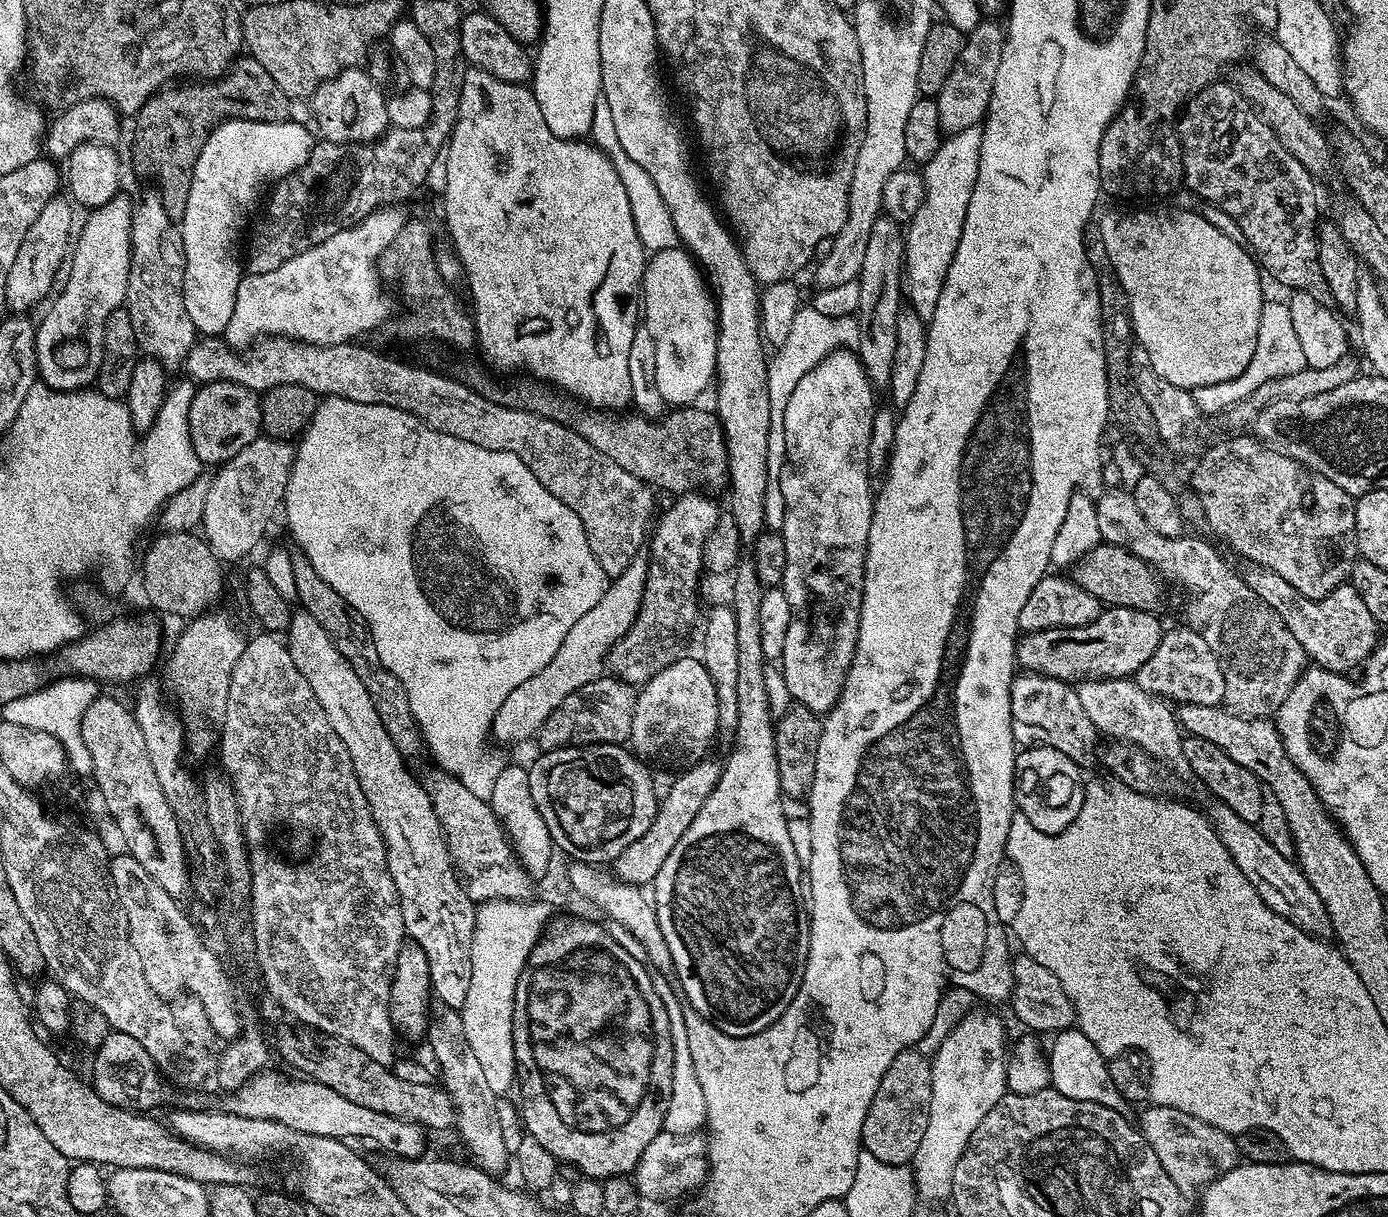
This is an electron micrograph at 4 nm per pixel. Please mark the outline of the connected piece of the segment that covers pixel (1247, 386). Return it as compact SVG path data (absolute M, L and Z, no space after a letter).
M1266 302L1260 311L1254 354L1246 366L1246 370L1242 370L1242 374L1238 374L1238 378L1230 378L1230 382L1218 382L1214 386L1194 388L1191 389L1191 394L1196 405L1200 407L1201 413L1223 414L1235 404L1245 400L1255 388L1262 386L1262 382L1270 382L1270 378L1282 378L1286 374L1294 374L1305 366L1302 346L1298 343L1298 334L1294 334L1294 322L1290 322L1290 310L1287 303Z

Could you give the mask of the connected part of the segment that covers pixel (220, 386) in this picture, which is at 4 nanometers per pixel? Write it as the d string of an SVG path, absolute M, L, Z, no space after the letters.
M215 380L201 384L190 403L189 430L194 453L204 466L219 466L226 463L238 450L246 450L250 442L260 439L262 429L261 397L238 382Z

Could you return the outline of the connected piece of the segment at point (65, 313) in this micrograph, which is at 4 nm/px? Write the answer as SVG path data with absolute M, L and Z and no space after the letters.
M117 194L100 208L87 213L84 229L79 229L70 252L70 267L60 296L51 301L48 314L39 321L36 330L36 365L41 381L52 389L79 391L93 383L101 366L102 346L105 344L106 318L127 301L132 261L132 210L134 200L124 194Z

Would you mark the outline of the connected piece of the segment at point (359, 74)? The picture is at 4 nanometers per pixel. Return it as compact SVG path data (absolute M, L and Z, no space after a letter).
M363 67L344 68L334 78L319 84L310 97L312 120L319 135L335 144L371 142L388 131L386 94L368 77Z

